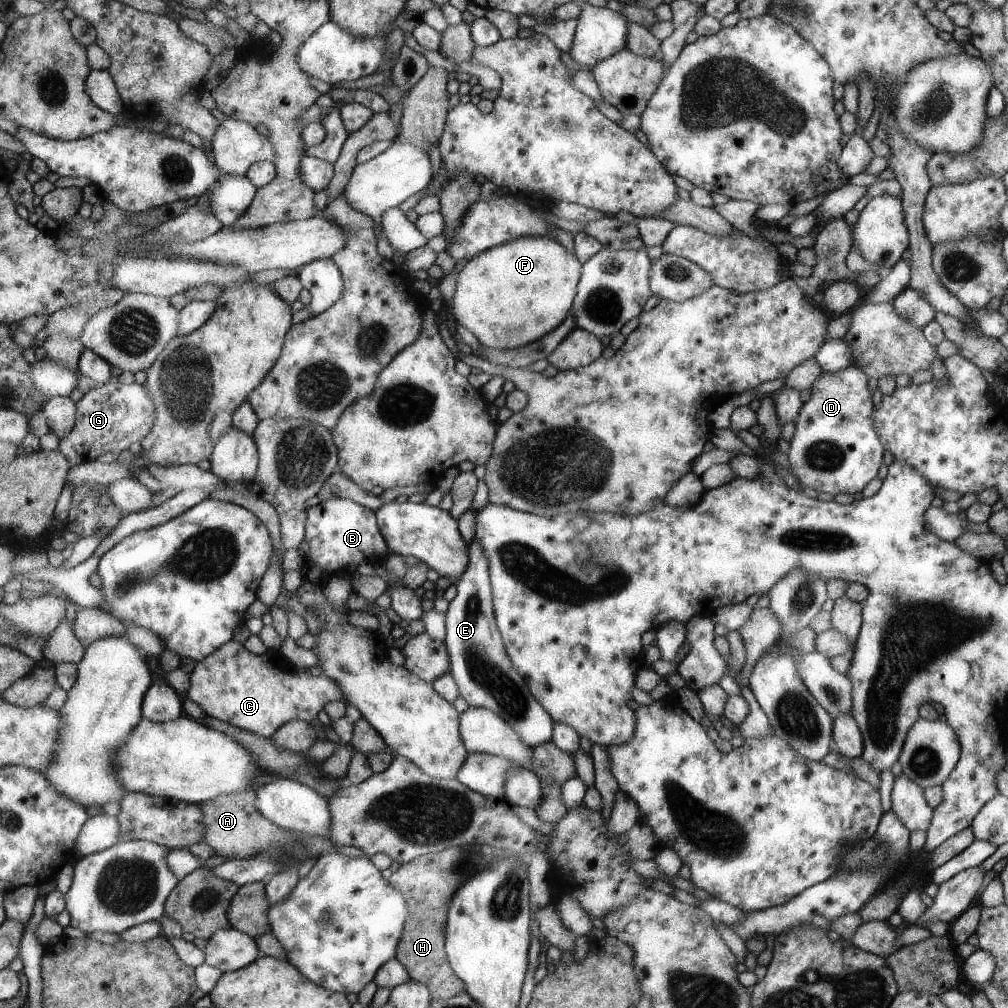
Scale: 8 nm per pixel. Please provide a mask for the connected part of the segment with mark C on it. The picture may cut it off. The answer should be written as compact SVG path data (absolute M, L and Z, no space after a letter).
M228 641L205 659L196 662L188 677L190 685L186 698L195 702L206 714L205 716L266 739L290 720L311 722L323 706L335 700L344 702L344 697L334 680L321 675L309 676L305 674L304 669L293 668L278 649L265 649L263 654L255 656L244 645L235 641Z

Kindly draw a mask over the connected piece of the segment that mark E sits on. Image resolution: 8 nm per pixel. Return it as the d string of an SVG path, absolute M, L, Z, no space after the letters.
M475 536L468 542L468 548L469 568L455 585L455 597L445 611L443 644L448 652L448 671L457 685L458 694L469 707L489 709L505 720L529 748L533 748L552 738L553 720L512 664L500 629L496 627L486 550Z

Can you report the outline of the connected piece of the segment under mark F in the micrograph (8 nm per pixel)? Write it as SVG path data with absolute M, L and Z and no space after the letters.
M520 236L489 247L471 257L459 270L453 297L453 314L457 324L464 326L483 347L497 350L517 348L547 335L567 318L575 298L579 278L577 256L567 252L555 239L545 236Z

